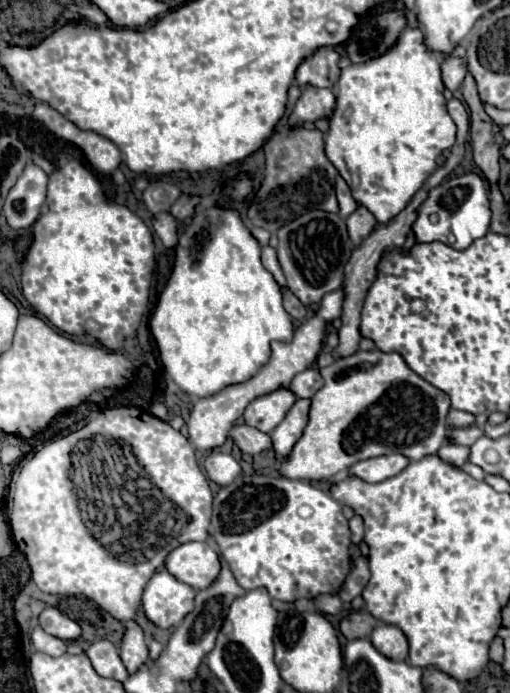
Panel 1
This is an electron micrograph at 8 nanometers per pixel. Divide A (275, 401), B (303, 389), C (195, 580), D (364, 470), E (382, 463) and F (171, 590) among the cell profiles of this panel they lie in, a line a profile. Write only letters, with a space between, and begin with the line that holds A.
A
B
C
D E
F

